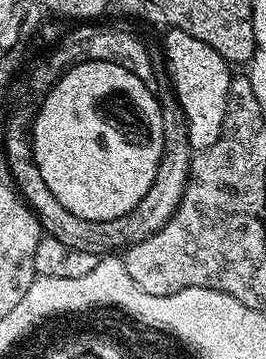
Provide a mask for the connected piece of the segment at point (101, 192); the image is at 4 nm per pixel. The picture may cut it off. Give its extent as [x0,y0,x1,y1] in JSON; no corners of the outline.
[31,62,162,220]

